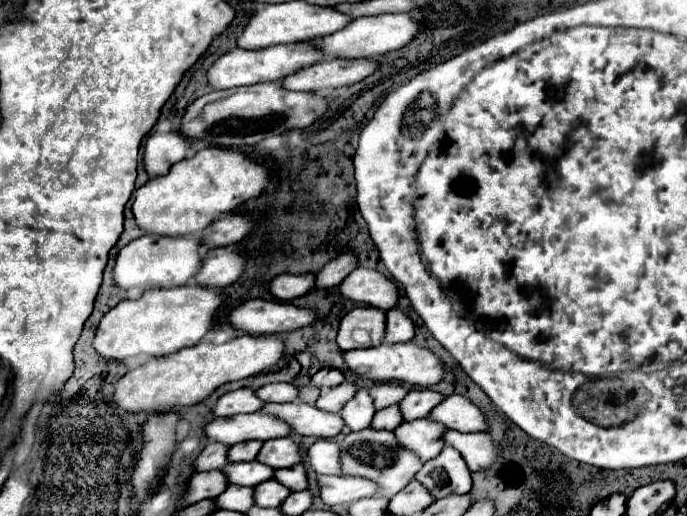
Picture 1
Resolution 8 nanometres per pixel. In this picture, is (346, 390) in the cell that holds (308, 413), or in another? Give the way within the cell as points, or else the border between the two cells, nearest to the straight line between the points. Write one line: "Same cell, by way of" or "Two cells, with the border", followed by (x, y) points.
Two cells, with the border (322, 388), (320, 397), (318, 398), (318, 400), (316, 400), (316, 406), (320, 408), (320, 410), (325, 410), (326, 412), (340, 413)

